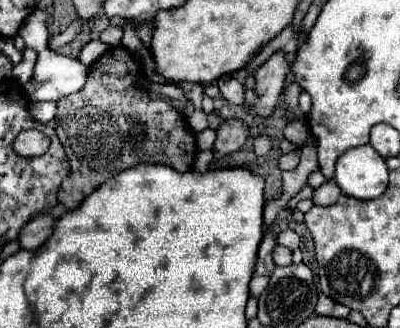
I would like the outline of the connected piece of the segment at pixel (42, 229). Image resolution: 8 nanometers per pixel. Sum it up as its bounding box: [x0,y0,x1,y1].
[17,215,55,251]

